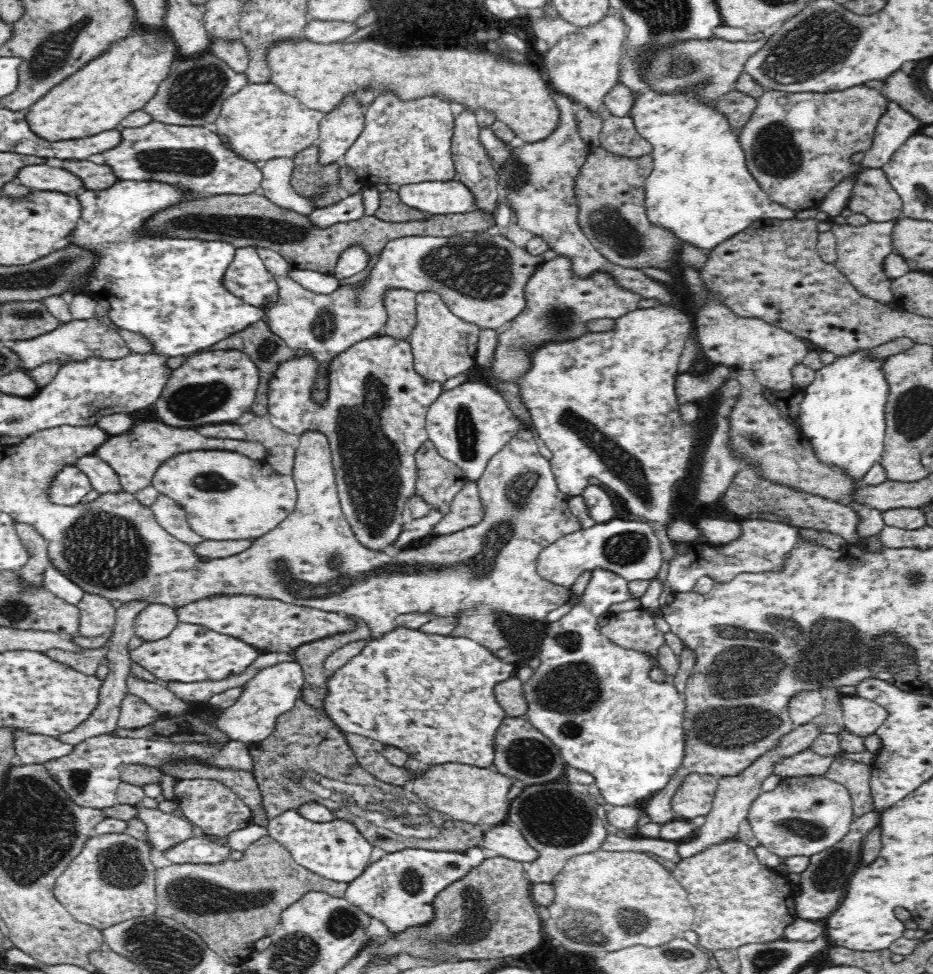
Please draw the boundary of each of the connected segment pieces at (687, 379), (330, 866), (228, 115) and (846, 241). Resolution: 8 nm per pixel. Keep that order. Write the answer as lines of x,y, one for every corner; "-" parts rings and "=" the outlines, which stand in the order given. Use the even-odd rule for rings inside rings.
716,365
709,374
692,374
689,372
678,375
676,382
676,396
678,402
694,402
698,398
710,396
718,392
719,388
731,378
731,367
726,365
=
286,809
269,820
268,835
287,848
298,865
328,880
349,883
364,872
374,846
350,822
336,818
331,821
311,822
297,809
=
249,83
222,104
221,114
213,122
213,131
240,157
261,165
274,157
294,158
296,153
314,146
319,141
319,126
324,116
318,110
304,107
274,84
=
895,220
888,222
872,222
864,226
856,226
851,222
837,224
832,222
831,233
837,240
837,257
834,268
838,269
865,297
872,298
892,309
900,308
892,294
892,277
884,270
884,259
894,257
891,245
892,229

